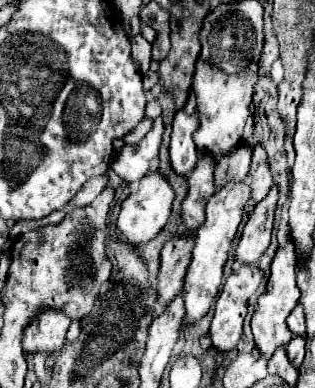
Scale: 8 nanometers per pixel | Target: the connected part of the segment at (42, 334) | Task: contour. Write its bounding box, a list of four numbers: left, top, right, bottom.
[23,309,71,353]

